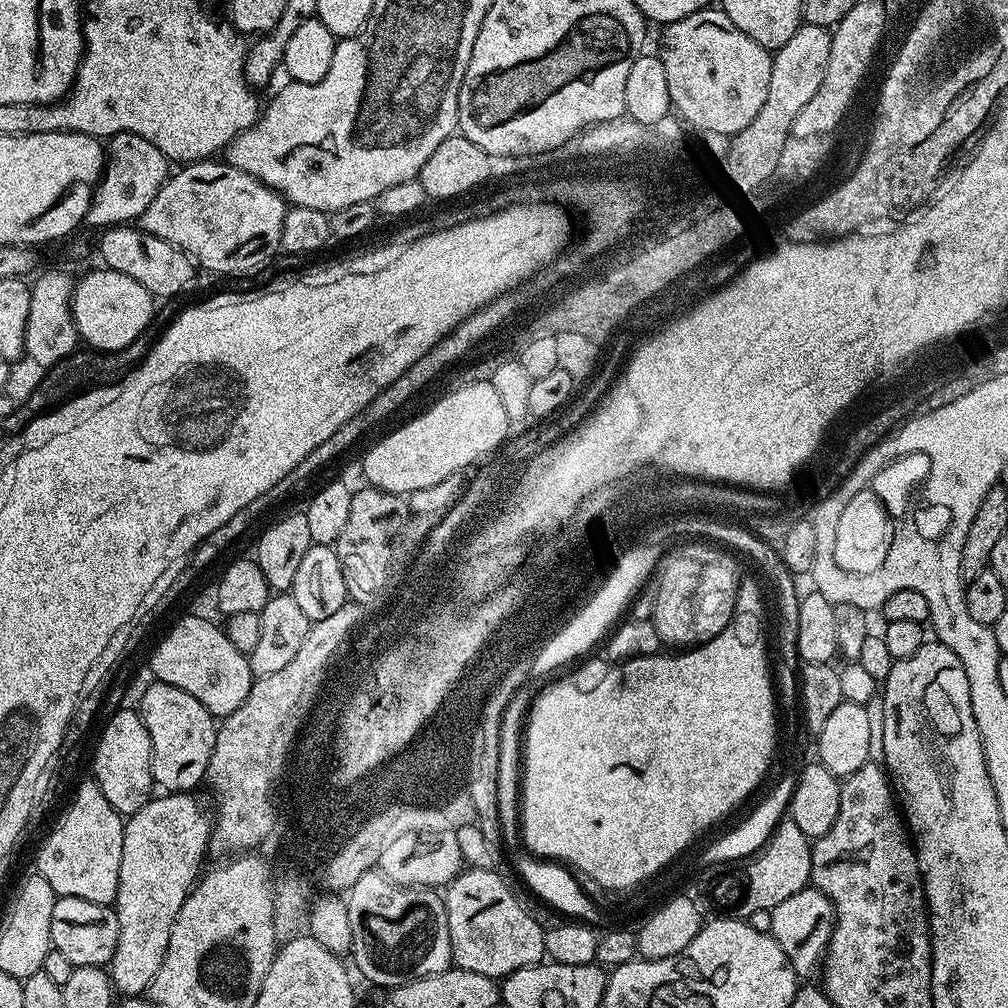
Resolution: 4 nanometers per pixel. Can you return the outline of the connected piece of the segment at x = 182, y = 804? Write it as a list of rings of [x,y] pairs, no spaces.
[[[169,792],[158,796],[149,798],[124,821],[122,866],[118,870],[120,885],[114,901],[118,918],[118,946],[112,955],[110,975],[115,991],[124,992],[125,997],[147,993],[148,987],[154,982],[170,946],[170,930],[174,926],[174,918],[178,918],[178,910],[182,910],[188,893],[201,875],[200,863],[204,855],[210,852],[214,831],[214,820],[209,809],[207,812],[195,800],[192,792]]]

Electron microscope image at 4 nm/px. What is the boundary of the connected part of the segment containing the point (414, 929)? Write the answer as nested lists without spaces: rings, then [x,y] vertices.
[[[373,870],[362,874],[358,882],[352,886],[346,896],[348,909],[350,910],[350,934],[352,935],[351,959],[356,959],[356,968],[372,984],[381,984],[384,990],[397,988],[399,984],[405,984],[411,980],[417,980],[423,976],[433,976],[439,972],[444,972],[452,964],[452,947],[450,946],[450,926],[448,925],[448,915],[444,905],[444,896],[439,891],[430,888],[401,888],[398,884],[393,884],[383,872]]]

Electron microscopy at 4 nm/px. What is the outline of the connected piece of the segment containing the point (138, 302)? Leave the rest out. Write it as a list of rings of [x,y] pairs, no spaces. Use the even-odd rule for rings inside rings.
[[[97,266],[74,284],[72,321],[76,324],[77,337],[89,349],[98,352],[120,351],[149,331],[147,328],[152,320],[152,304],[154,298],[146,286],[142,286],[142,282],[134,282],[134,278],[126,274]]]

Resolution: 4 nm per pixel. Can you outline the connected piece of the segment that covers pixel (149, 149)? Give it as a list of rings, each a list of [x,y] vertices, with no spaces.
[[[123,132],[109,137],[105,151],[105,165],[101,173],[100,183],[97,184],[92,195],[91,206],[85,216],[85,225],[94,226],[96,230],[107,227],[122,226],[137,221],[145,212],[150,202],[154,200],[158,190],[163,186],[170,175],[170,161],[153,143],[147,142],[141,135]]]

